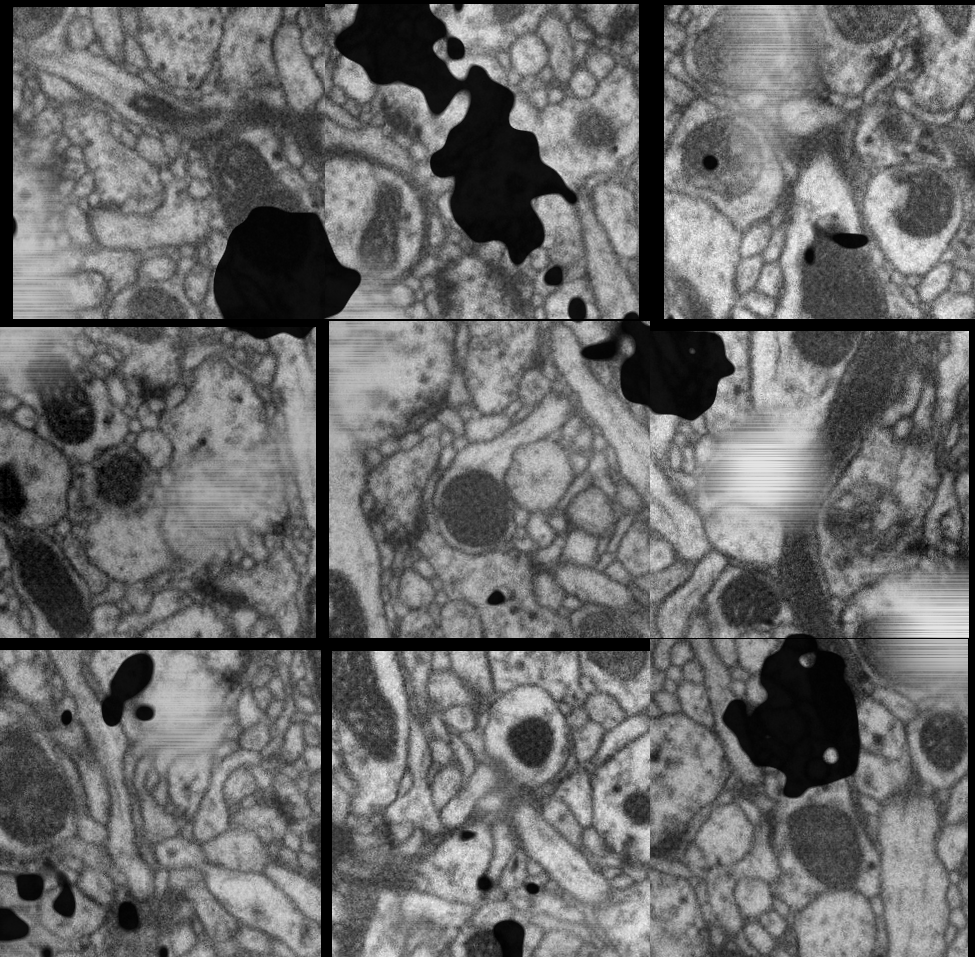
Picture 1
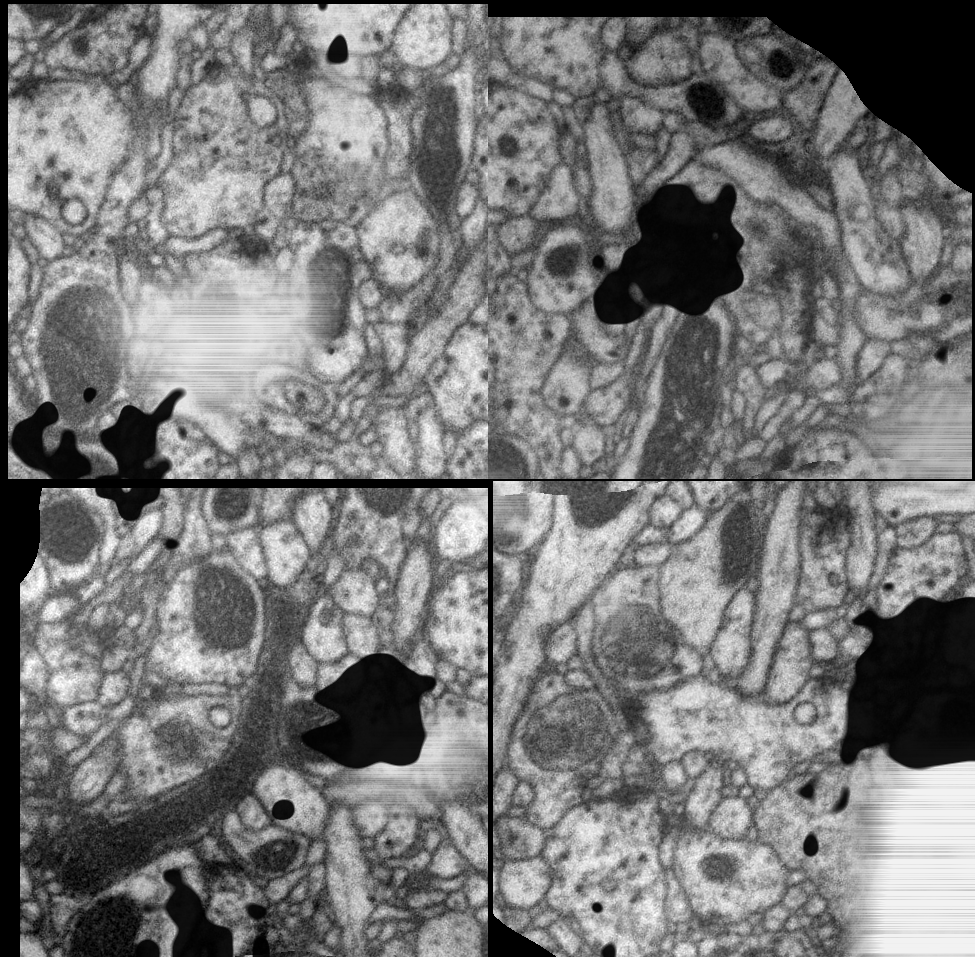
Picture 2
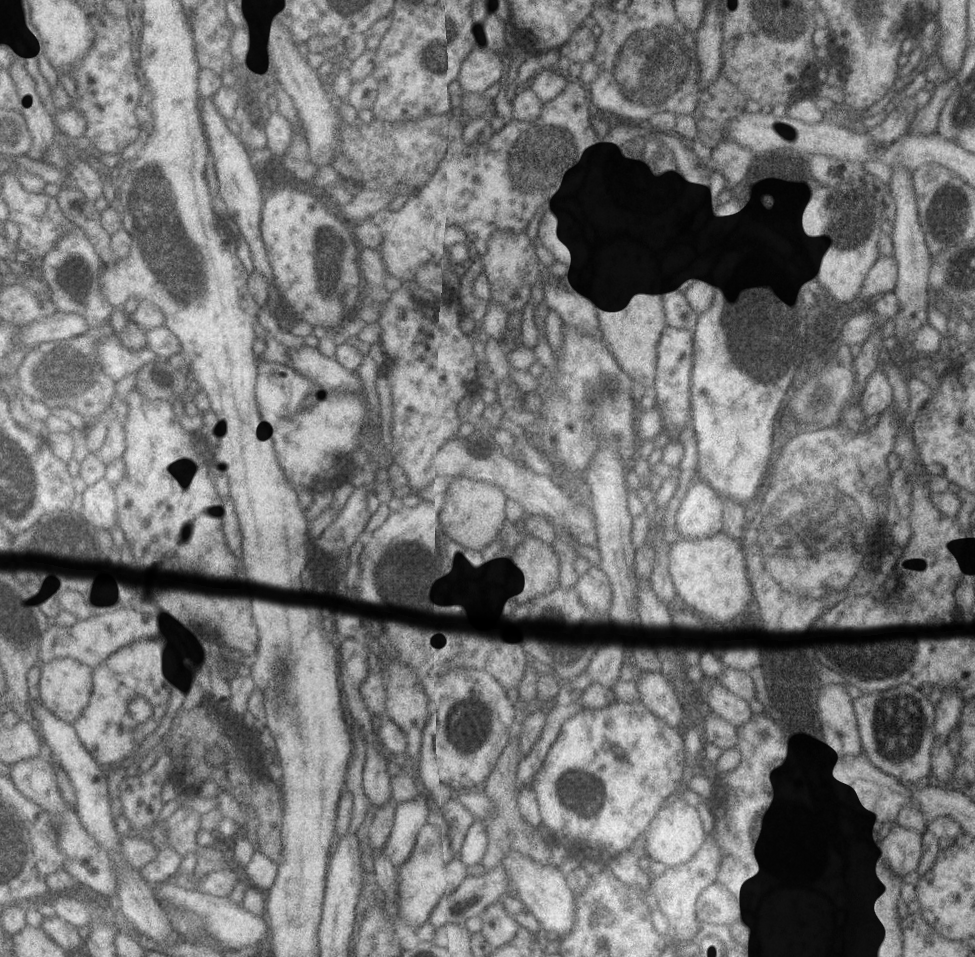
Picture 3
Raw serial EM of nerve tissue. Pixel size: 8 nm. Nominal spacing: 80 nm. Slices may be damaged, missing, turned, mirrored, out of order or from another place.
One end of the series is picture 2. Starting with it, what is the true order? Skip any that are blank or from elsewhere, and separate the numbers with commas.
2, 1, 3

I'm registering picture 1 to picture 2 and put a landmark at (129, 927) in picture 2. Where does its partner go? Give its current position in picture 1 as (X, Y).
(813, 335)

